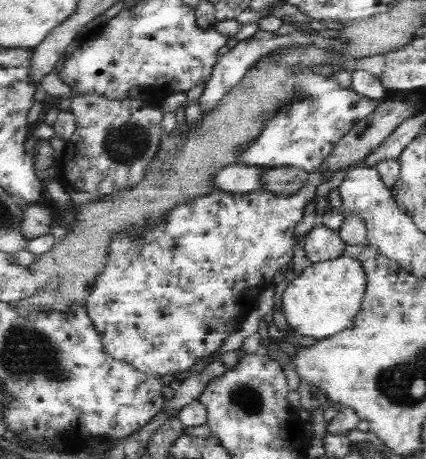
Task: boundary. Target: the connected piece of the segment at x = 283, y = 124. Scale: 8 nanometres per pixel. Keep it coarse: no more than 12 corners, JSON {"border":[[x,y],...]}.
{"border":[[300,72],[237,164],[312,173],[380,104]]}

